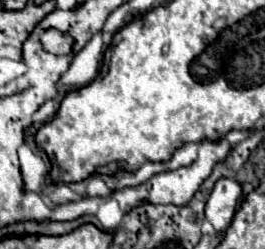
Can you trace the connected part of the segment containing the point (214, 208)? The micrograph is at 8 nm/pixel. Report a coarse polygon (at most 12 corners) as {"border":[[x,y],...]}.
{"border":[[225,177],[215,183],[205,215],[215,231],[231,225],[243,185]]}

